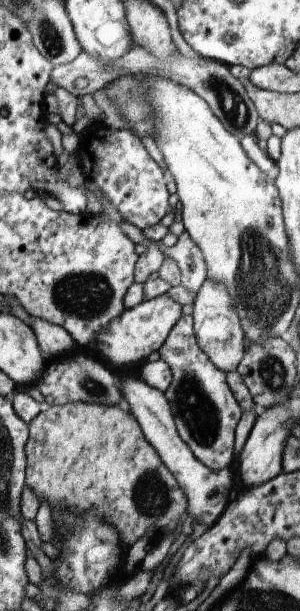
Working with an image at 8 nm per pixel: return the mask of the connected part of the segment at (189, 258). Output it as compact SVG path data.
M184 230L172 247L166 247L161 240L156 244L165 256L174 258L178 264L181 271L181 285L197 293L207 278L207 263L202 250L190 234Z

